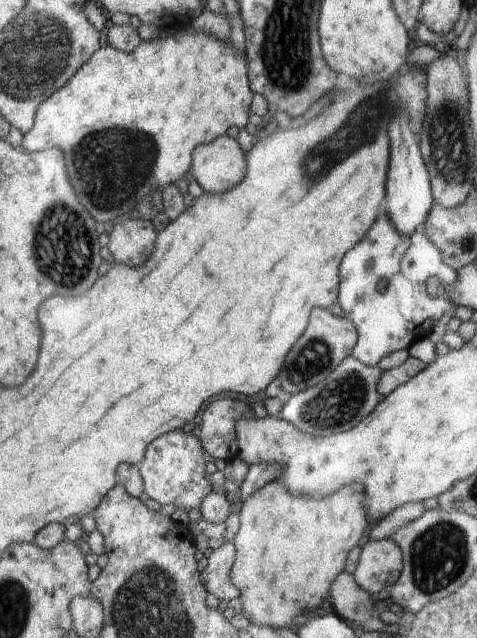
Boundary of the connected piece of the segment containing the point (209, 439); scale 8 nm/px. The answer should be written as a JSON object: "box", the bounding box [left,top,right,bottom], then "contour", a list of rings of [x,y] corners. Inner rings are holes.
{"box":[200,400,255,461],"contour":[[[213,400],[201,416],[200,446],[208,459],[231,461],[239,456],[235,422],[242,417],[255,417],[253,410],[239,400]]]}

